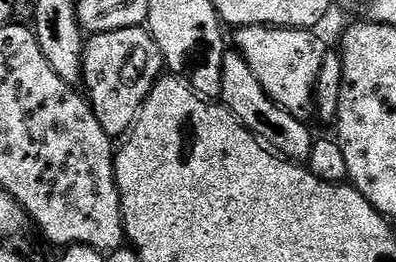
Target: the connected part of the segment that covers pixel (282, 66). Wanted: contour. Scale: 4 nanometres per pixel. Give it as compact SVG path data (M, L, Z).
M241 25L234 33L234 48L243 54L249 67L253 67L253 75L257 75L261 87L265 87L267 94L282 109L288 109L297 119L307 121L315 113L315 84L321 75L321 59L325 52L325 46L318 37L318 32L309 29L284 29L273 25Z

